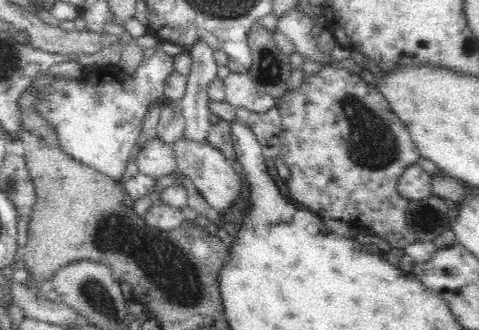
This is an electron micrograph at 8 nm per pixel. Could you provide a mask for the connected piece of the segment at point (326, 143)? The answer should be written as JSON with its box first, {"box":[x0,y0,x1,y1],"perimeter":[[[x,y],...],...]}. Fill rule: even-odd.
{"box":[279,65,420,248],"perimeter":[[[327,65],[317,73],[304,77],[303,82],[298,89],[287,93],[284,101],[279,104],[279,112],[282,120],[282,130],[280,132],[280,154],[285,160],[287,168],[289,168],[289,177],[282,182],[282,190],[294,205],[298,205],[303,209],[309,209],[310,212],[317,214],[322,220],[335,219],[343,221],[347,224],[355,220],[359,221],[359,226],[366,226],[373,229],[376,236],[385,238],[393,248],[405,248],[409,244],[417,241],[416,236],[407,225],[407,206],[409,200],[401,197],[397,192],[397,180],[403,174],[403,170],[410,164],[416,163],[420,157],[417,145],[413,142],[408,128],[403,121],[390,109],[388,100],[373,86],[366,84],[363,79],[355,74],[349,73],[345,68],[334,68]]]}

